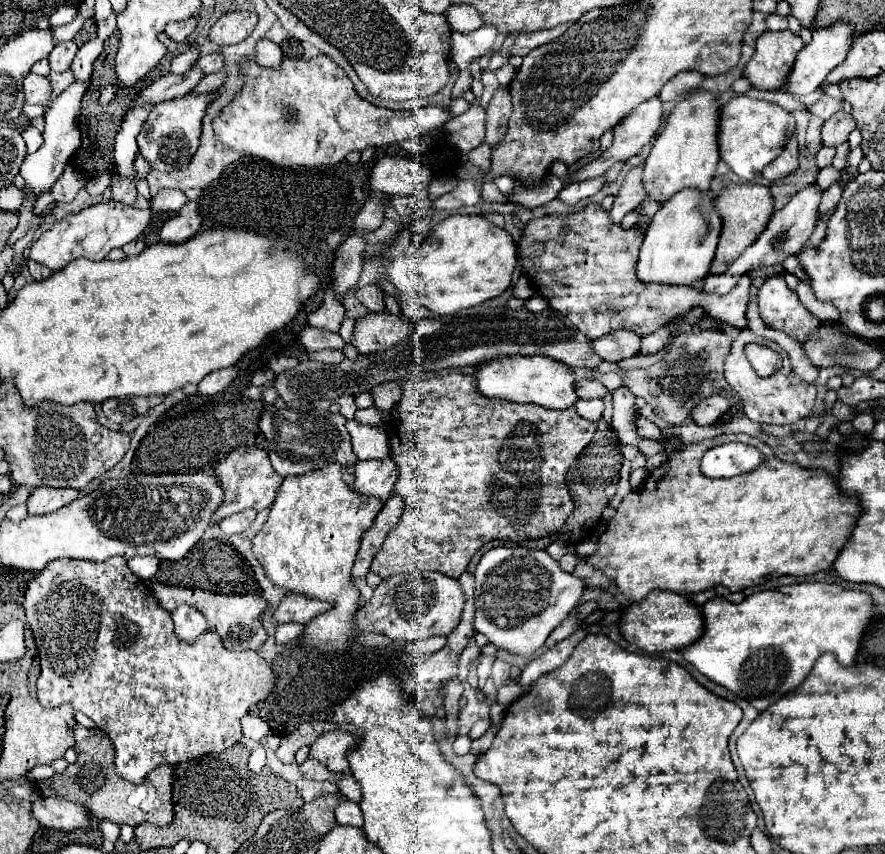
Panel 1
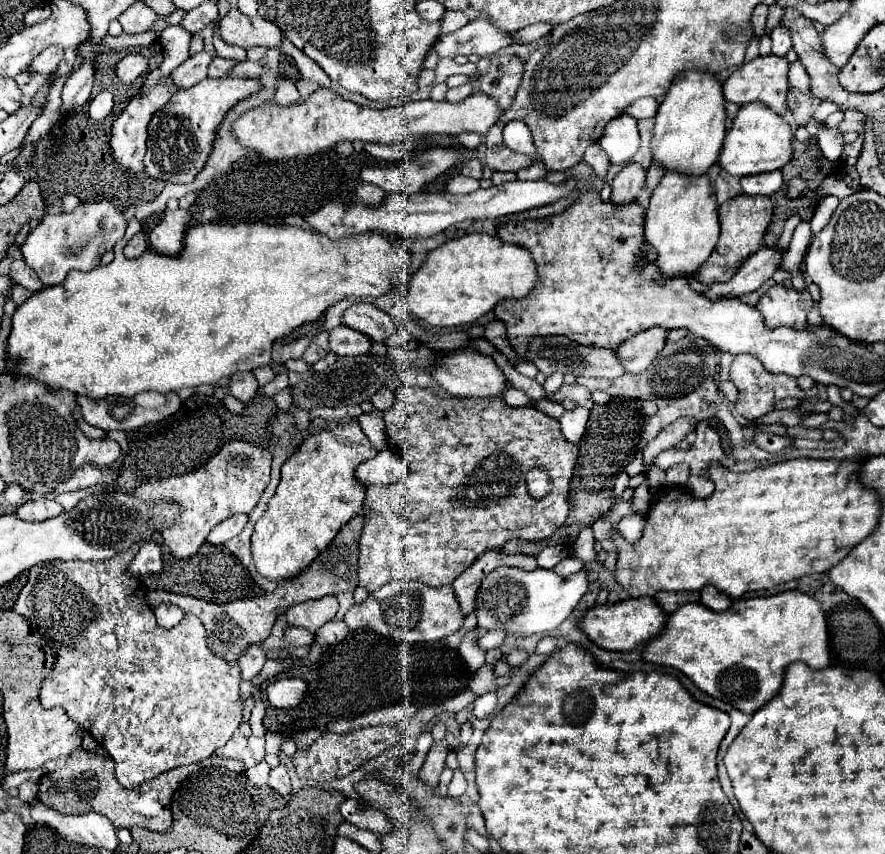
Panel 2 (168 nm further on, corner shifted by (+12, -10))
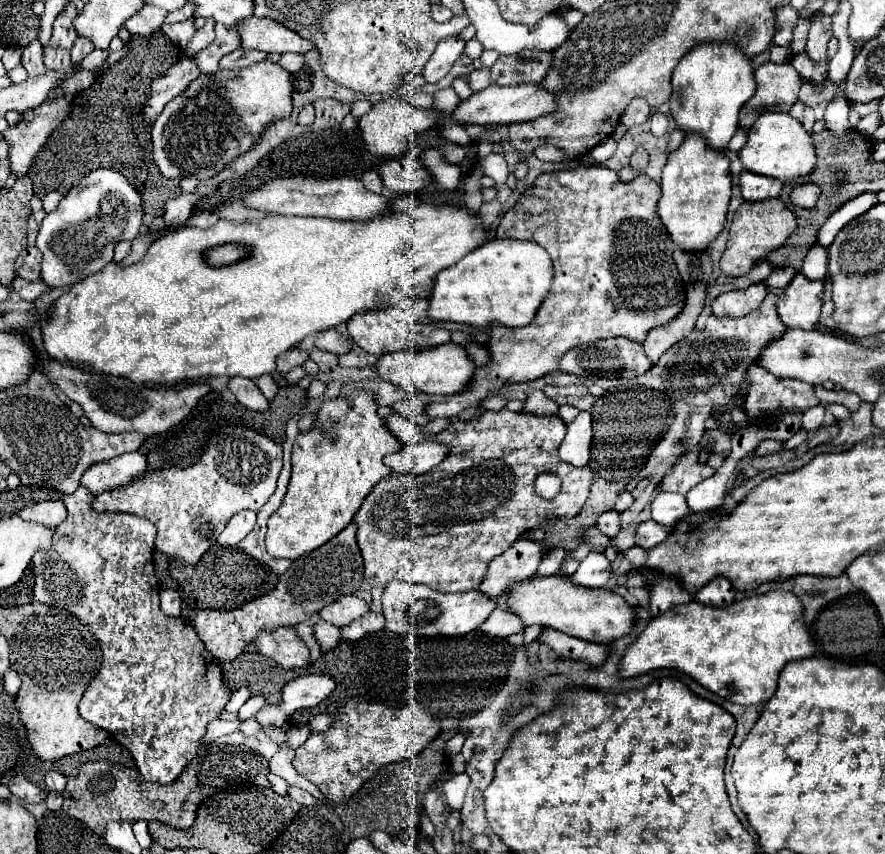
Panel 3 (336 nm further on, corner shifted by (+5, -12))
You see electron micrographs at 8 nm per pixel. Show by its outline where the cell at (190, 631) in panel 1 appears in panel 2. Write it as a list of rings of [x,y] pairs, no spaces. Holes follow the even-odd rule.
[[[161,604],[155,608],[155,616],[157,616],[157,624],[161,628],[173,628],[181,622],[181,618],[185,614],[181,610],[177,610],[177,606],[173,606],[173,604]]]

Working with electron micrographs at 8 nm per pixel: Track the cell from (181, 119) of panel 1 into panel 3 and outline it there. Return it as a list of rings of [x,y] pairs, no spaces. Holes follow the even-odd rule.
[[[262,60],[242,70],[218,70],[214,76],[198,76],[180,96],[170,100],[152,124],[154,162],[166,178],[194,176],[208,180],[224,170],[236,156],[244,154],[260,136],[262,128],[292,112],[292,76],[272,60]]]

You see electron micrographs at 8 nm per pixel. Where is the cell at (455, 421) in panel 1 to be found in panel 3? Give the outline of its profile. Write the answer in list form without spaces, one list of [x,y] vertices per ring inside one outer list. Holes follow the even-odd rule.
[[[502,408],[498,412],[486,410],[476,420],[456,420],[446,430],[428,436],[448,446],[448,456],[428,474],[422,476],[402,476],[390,474],[382,478],[376,488],[362,502],[354,522],[358,524],[358,546],[364,558],[364,582],[368,586],[384,588],[390,580],[404,580],[412,584],[424,584],[438,592],[464,592],[474,590],[484,578],[486,564],[510,548],[524,532],[552,522],[552,520],[572,520],[584,506],[590,486],[592,470],[588,466],[576,468],[562,462],[556,448],[566,436],[566,424],[558,416],[534,416],[524,412],[510,412]],[[552,470],[564,480],[564,496],[556,496],[552,502],[542,502],[534,498],[534,476]],[[440,482],[446,482],[446,492]],[[512,498],[512,504],[510,504]],[[442,500],[440,504],[432,504]],[[428,502],[428,504],[426,504]],[[510,508],[520,510],[510,518]]]

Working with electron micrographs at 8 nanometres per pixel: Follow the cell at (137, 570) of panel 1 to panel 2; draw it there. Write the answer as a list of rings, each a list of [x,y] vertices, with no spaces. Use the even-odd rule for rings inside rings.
[[[149,540],[141,546],[137,556],[133,558],[129,572],[137,578],[161,570],[161,544],[157,540]]]

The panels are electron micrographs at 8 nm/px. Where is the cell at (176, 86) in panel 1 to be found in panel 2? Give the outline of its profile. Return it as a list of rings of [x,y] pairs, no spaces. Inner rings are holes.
[[[201,50],[195,56],[189,56],[179,68],[175,68],[171,72],[173,82],[179,86],[179,90],[187,88],[187,86],[195,86],[197,82],[201,82],[207,76],[207,68],[209,68],[211,60],[213,60],[213,56],[205,50]]]

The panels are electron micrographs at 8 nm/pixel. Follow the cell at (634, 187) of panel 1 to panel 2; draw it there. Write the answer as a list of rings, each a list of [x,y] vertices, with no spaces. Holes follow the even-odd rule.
[[[625,164],[621,168],[621,172],[613,178],[613,194],[611,200],[615,204],[625,204],[625,202],[633,202],[645,182],[645,170],[639,164]]]

